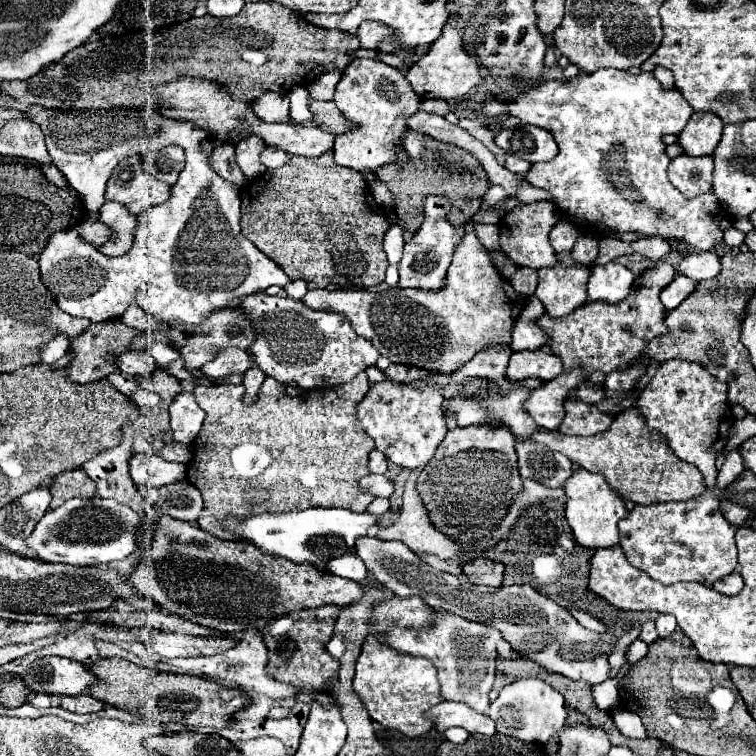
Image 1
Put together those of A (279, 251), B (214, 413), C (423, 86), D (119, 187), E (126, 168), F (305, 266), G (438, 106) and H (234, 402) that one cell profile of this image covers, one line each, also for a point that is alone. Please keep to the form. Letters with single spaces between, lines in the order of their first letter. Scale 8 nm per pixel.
A F
B H
C
D E
G

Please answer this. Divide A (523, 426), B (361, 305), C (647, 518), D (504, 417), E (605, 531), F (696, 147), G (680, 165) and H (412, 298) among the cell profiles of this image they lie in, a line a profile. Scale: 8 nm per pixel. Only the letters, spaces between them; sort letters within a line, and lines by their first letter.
A D
B H
C
E
F
G

